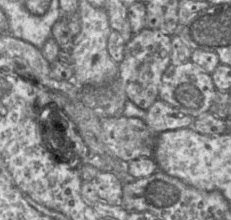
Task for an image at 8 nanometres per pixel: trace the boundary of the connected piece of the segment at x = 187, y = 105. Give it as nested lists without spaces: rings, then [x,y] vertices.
[[[187,61],[167,67],[161,78],[158,97],[196,118],[209,111],[215,91],[211,74]]]

